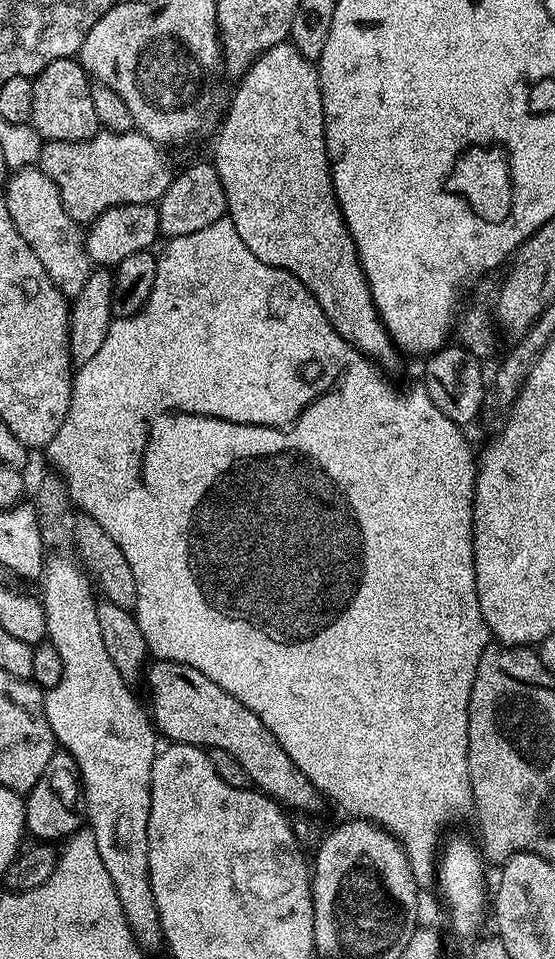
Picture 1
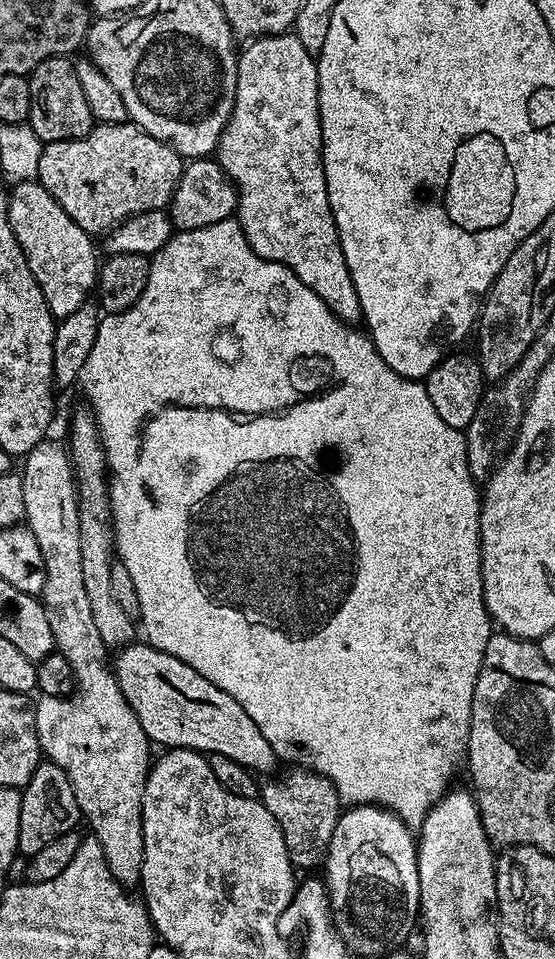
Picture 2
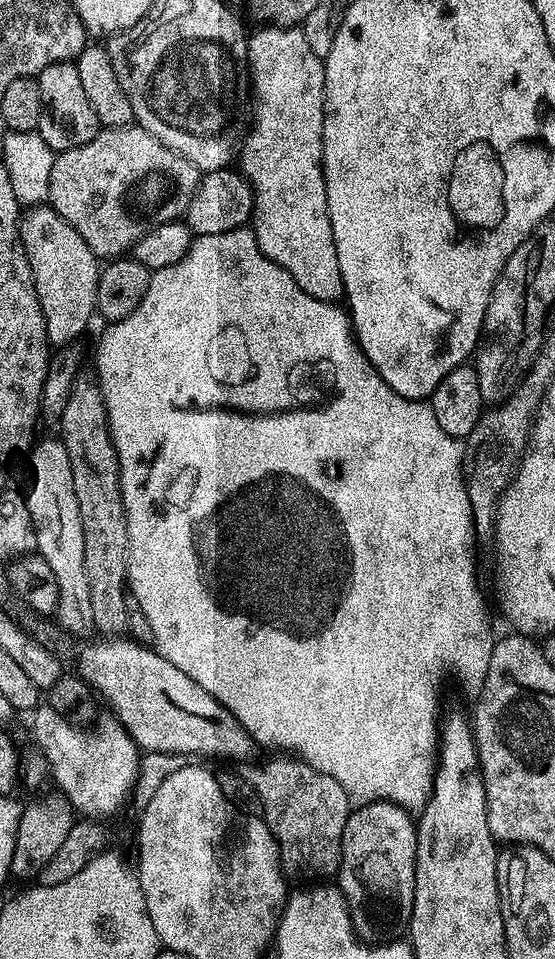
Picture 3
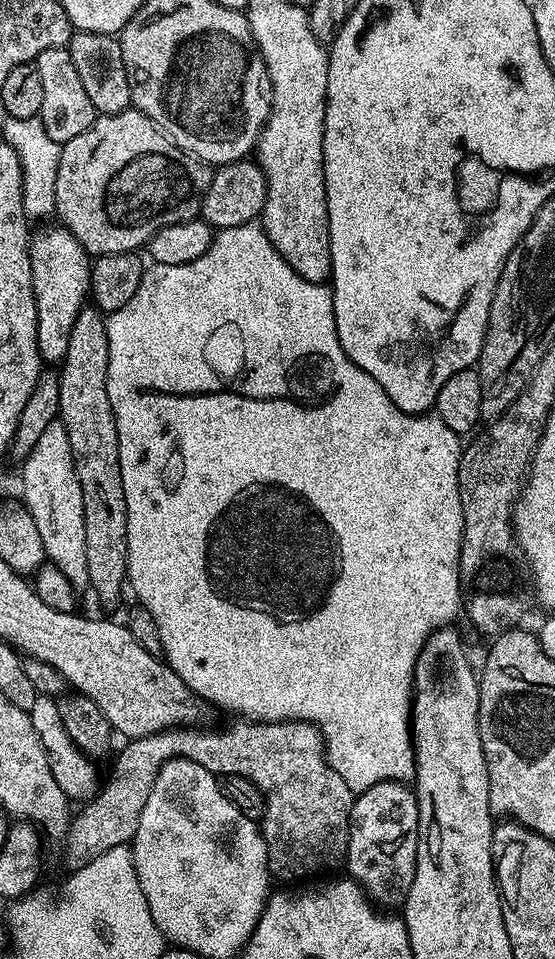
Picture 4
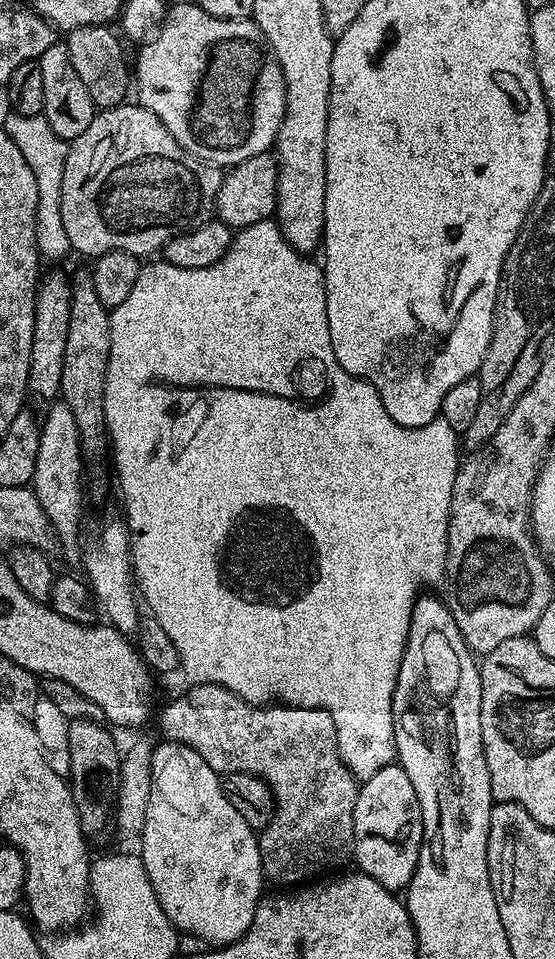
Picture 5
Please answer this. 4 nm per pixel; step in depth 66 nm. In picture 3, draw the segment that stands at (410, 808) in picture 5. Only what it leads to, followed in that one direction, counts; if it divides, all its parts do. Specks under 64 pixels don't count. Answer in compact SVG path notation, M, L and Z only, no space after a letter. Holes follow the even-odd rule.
M373 800L359 805L357 810L349 811L344 832L340 835L340 862L338 887L348 902L349 909L355 910L357 921L368 919L380 924L384 920L384 908L394 923L407 925L412 919L414 906L414 882L416 881L416 824L410 817L409 809L401 808L390 800Z

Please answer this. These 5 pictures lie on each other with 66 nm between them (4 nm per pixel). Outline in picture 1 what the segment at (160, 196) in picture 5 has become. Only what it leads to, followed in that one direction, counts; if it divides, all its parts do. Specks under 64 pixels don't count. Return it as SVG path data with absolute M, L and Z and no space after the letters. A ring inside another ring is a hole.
M135 130L130 132L99 131L94 138L82 142L47 141L41 147L39 168L58 186L58 194L62 198L62 206L70 214L70 218L81 226L87 226L106 210L123 204L156 204L166 194L174 175L174 168L168 165L163 156L161 145L148 136Z

